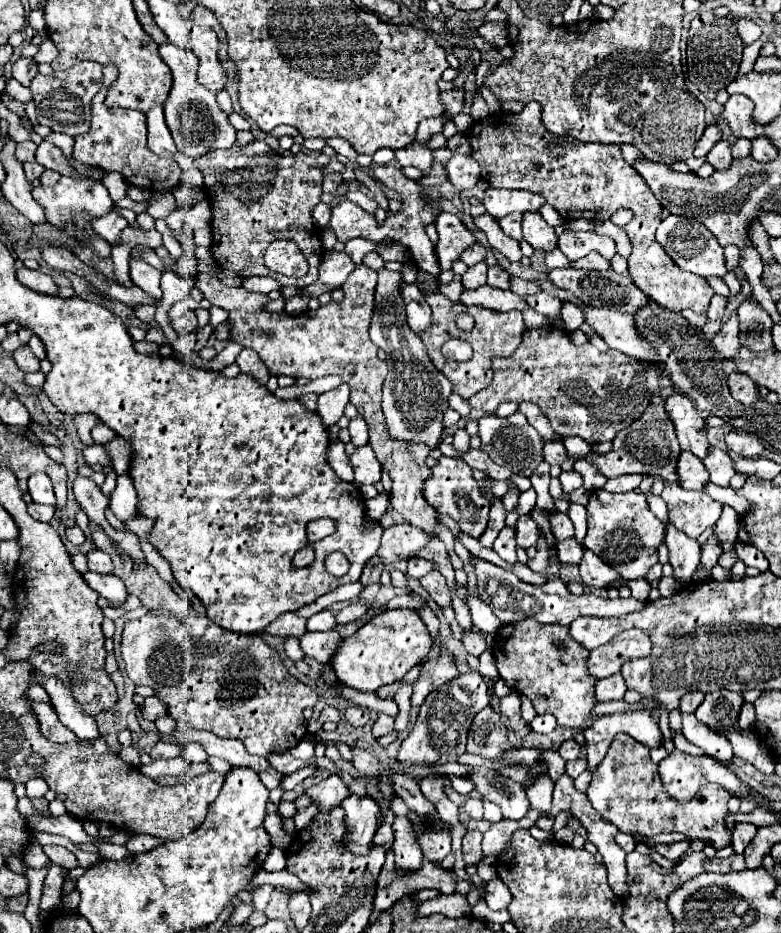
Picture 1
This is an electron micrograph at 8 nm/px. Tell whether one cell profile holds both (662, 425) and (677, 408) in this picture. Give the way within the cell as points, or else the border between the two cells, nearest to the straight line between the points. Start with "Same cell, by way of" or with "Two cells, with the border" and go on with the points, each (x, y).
Two cells, with the border (664, 404), (665, 409), (667, 409), (668, 416), (671, 417), (672, 422), (674, 423), (677, 439), (680, 448), (683, 451)

